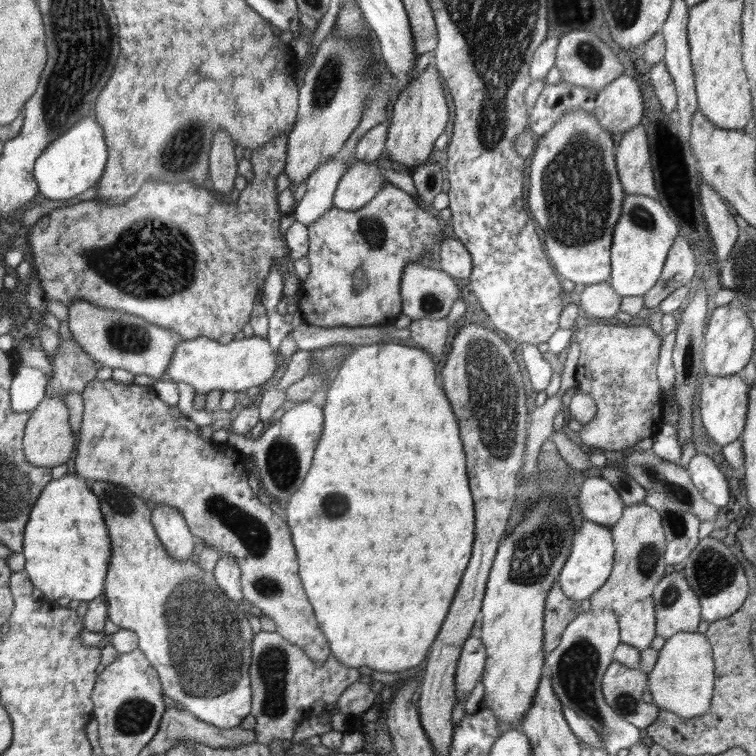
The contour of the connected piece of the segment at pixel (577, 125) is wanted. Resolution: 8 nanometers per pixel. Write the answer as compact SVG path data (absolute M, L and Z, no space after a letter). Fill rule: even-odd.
M574 108L574 111L564 113L560 120L556 121L556 125L552 127L552 130L545 132L544 136L540 136L538 144L535 145L534 153L529 157L532 162L530 163L530 196L528 196L529 210L532 210L530 214L536 218L536 222L540 222L539 226L544 231L544 246L546 246L547 257L561 279L566 278L575 284L585 284L585 286L588 286L609 281L611 278L612 230L614 230L614 226L616 226L616 222L620 218L622 200L624 200L626 195L616 170L615 150L612 134L600 127L596 116L580 111L580 108Z

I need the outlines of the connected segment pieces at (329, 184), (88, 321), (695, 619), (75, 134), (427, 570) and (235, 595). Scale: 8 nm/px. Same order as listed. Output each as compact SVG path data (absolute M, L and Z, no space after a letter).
M340 158L328 159L318 165L315 172L307 178L306 193L292 212L296 221L308 227L332 208L334 191L349 166Z
M82 299L73 300L68 309L68 326L73 340L93 362L115 371L121 368L132 374L146 374L160 381L172 362L176 345L183 338L172 329L156 326L143 318L125 312L98 308Z
M674 571L661 578L652 593L655 605L656 636L664 640L676 632L697 632L701 606L682 572Z
M90 117L78 120L72 128L48 144L36 160L33 173L40 194L48 200L68 200L92 188L104 174L108 148L102 128Z
M382 342L380 344L369 344L368 346L354 346L349 352L342 365L337 369L334 377L331 380L331 383L326 388L326 403L323 406L323 415L324 415L324 424L322 429L322 438L318 441L316 445L316 452L313 454L313 459L305 476L305 479L302 481L300 488L297 488L297 491L289 498L288 505L285 510L286 522L288 523L289 529L291 530L292 542L297 552L298 559L298 574L310 598L310 604L314 606L314 614L322 633L326 638L329 644L332 655L334 655L340 664L343 664L348 668L359 668L360 666L367 666L373 671L377 670L378 672L400 672L401 670L407 670L409 668L414 668L418 666L424 658L426 658L426 652L428 652L430 646L434 643L444 619L449 614L450 602L454 599L454 594L456 594L456 588L460 586L460 578L464 574L464 568L470 560L470 552L472 552L472 542L474 542L474 502L472 502L472 496L470 496L470 486L468 486L469 478L467 474L466 466L466 456L464 450L462 450L462 442L458 438L458 422L452 414L452 408L450 408L450 402L448 398L444 396L444 390L436 384L436 367L435 362L431 360L431 355L420 349L419 347L409 347L402 344L394 344Z
M220 554L216 562L213 574L216 579L217 587L222 588L224 595L232 599L234 603L244 604L243 593L241 590L241 569L235 556Z

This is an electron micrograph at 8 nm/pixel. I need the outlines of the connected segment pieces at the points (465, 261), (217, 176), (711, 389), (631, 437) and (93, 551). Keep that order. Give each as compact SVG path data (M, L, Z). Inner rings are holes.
M448 238L440 242L436 250L440 268L455 280L460 281L471 275L473 267L471 254L458 239Z
M226 132L214 134L214 144L209 153L209 173L214 190L222 194L230 194L234 187L237 173L236 152L231 136Z
M707 375L699 384L700 412L703 426L716 444L726 446L740 439L745 429L749 401L749 387L739 375Z
M591 320L584 321L573 336L580 345L577 388L587 392L597 406L593 420L578 428L582 445L600 451L627 451L643 438L653 437L660 430L665 406L656 376L662 339L646 324L610 325L609 321Z
M76 475L52 479L39 494L29 514L23 532L23 551L26 568L33 587L42 591L42 599L57 602L62 597L90 603L105 590L108 566L110 566L111 540L100 510L100 501L89 487L89 481Z

